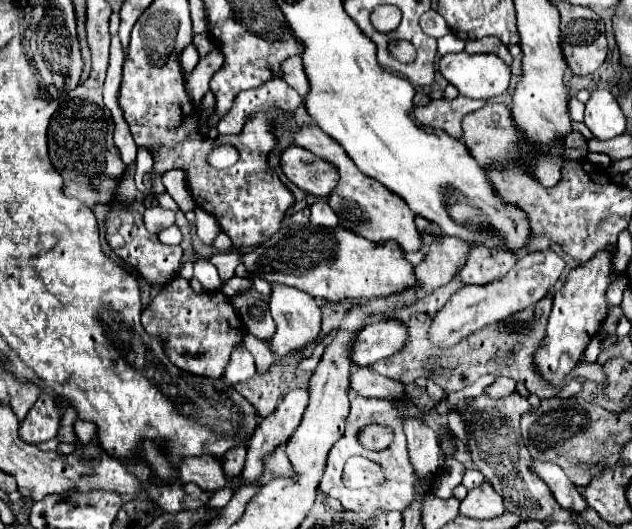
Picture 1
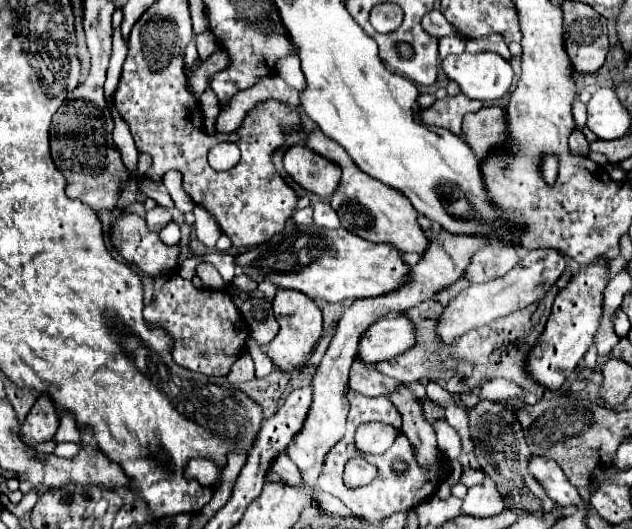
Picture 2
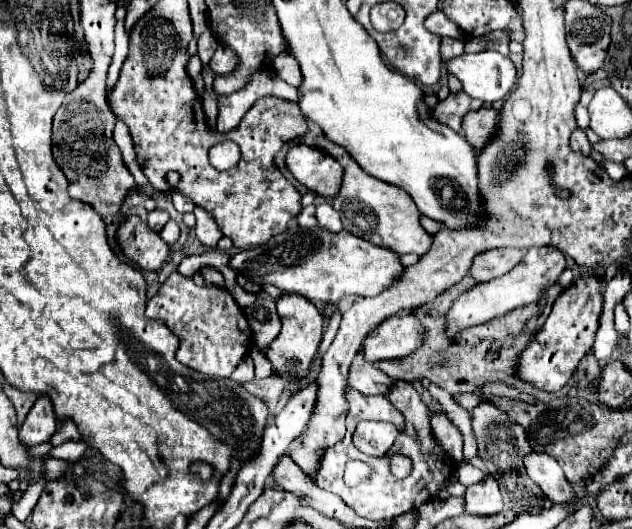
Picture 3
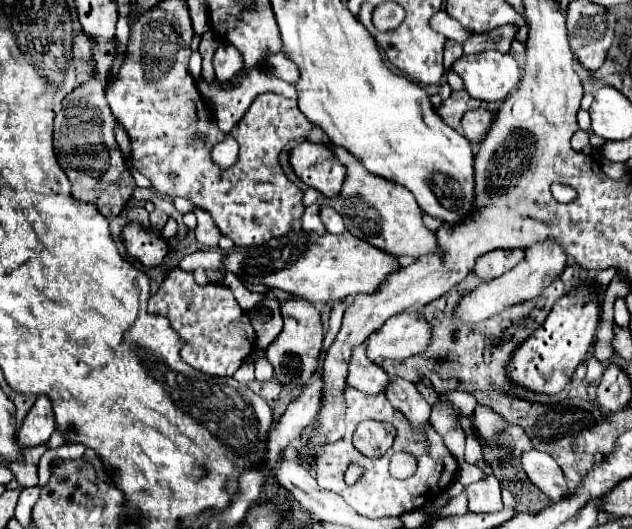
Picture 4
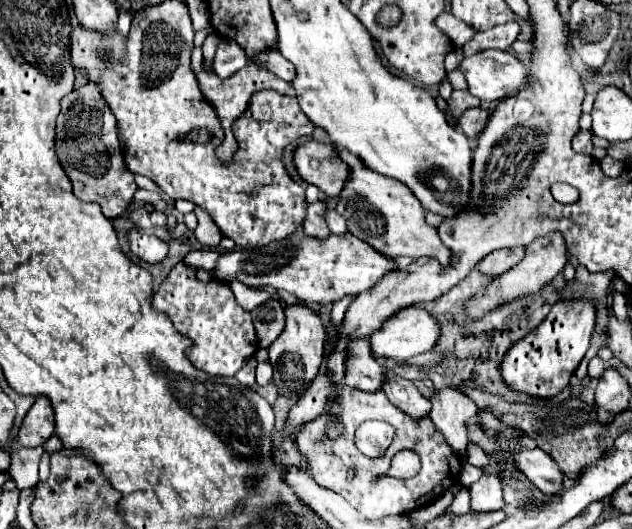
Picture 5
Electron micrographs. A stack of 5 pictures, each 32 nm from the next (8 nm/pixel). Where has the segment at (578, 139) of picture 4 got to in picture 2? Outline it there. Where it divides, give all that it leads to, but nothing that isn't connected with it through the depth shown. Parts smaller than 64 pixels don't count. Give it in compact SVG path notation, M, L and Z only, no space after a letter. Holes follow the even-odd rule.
M572 132L570 134L570 150L574 154L580 154L580 156L588 156L590 152L590 142L586 140L586 136L582 132Z

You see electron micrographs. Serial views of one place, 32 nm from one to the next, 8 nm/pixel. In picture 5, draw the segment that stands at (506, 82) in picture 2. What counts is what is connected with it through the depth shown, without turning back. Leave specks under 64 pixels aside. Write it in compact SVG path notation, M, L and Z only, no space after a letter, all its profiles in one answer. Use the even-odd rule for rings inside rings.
M484 50L470 58L464 58L460 64L470 92L484 102L498 102L506 96L522 90L528 72L526 66L512 52L502 50Z

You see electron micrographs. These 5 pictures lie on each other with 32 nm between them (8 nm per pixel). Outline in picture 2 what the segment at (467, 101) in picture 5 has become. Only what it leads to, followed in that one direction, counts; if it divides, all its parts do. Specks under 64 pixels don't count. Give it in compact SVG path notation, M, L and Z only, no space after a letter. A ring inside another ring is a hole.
M464 94L458 96L448 96L444 100L436 100L432 108L424 108L422 110L422 120L426 120L426 124L440 124L442 128L448 128L450 132L460 134L460 124L464 114L468 112L476 112L484 106L482 100L472 100Z

